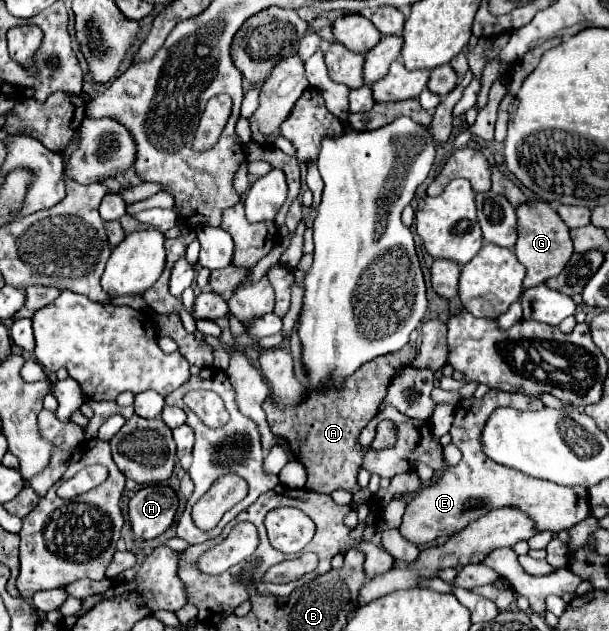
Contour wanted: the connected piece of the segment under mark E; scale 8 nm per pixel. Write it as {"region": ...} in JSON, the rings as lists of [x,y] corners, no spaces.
{"region":[[[497,388],[489,390],[481,400],[477,398],[461,400],[457,404],[455,420],[451,426],[451,438],[453,438],[453,444],[463,452],[463,458],[457,466],[445,468],[443,474],[431,486],[421,488],[419,494],[407,504],[403,522],[399,526],[399,532],[403,534],[405,540],[421,546],[421,544],[435,542],[439,536],[453,536],[455,532],[463,530],[471,520],[499,506],[517,506],[519,510],[527,512],[535,520],[539,530],[549,530],[549,532],[571,528],[589,516],[587,492],[579,490],[579,496],[577,496],[577,490],[571,486],[559,486],[555,482],[531,478],[523,472],[517,472],[513,468],[493,462],[481,452],[481,444],[479,444],[481,430],[489,414],[499,406],[513,406],[517,410],[543,408],[539,398],[525,396],[521,392],[503,392]]]}

